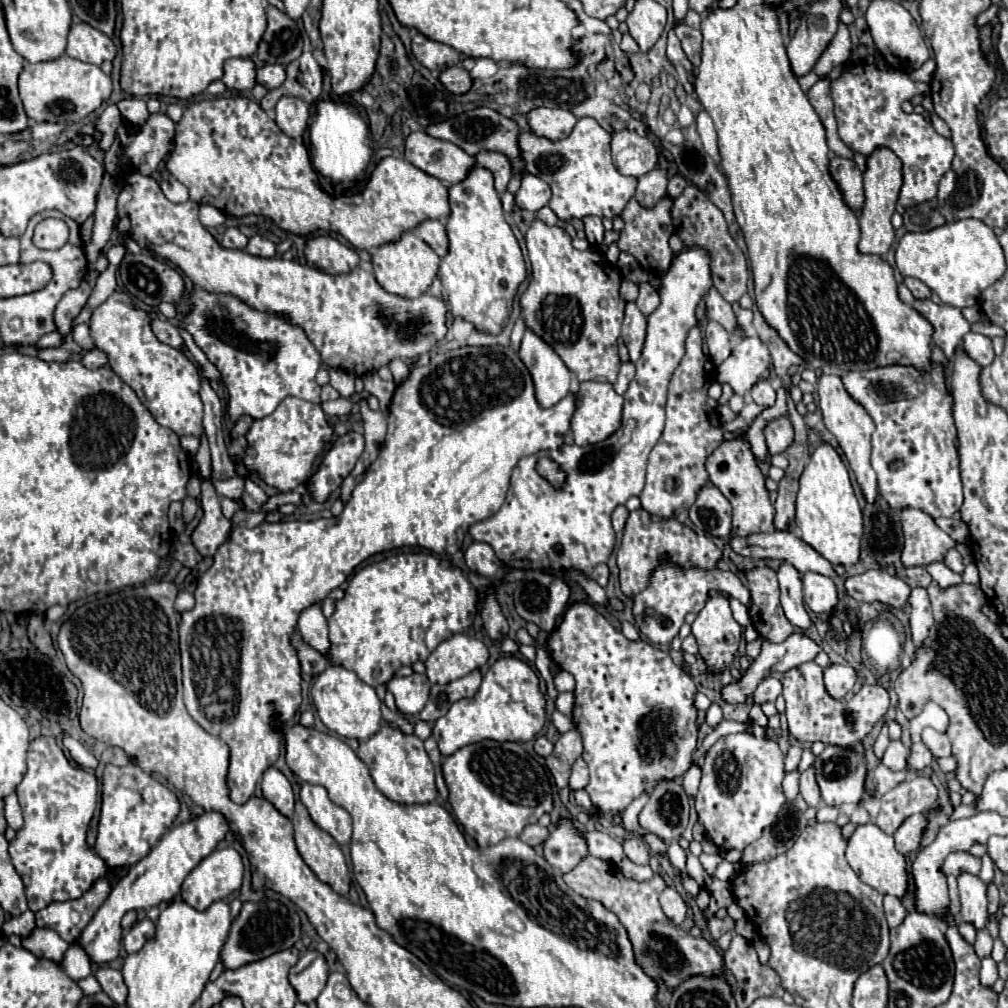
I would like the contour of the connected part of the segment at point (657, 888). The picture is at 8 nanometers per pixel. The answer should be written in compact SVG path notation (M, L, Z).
M584 856L578 862L578 866L566 872L562 878L576 894L580 894L582 898L592 898L602 902L610 912L618 916L632 942L636 964L650 978L662 980L670 992L692 976L722 976L724 960L718 954L718 950L706 938L702 936L694 938L682 926L670 922L670 918L666 918L666 914L662 912L658 896L666 888L666 882L660 874L654 874L652 880L636 882L624 878L620 870L616 870L608 862L602 862L600 858L594 856Z

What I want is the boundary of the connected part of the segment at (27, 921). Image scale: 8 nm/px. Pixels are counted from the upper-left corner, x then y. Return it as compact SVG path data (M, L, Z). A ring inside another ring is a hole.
M26 910L24 914L20 914L18 918L12 918L8 922L2 924L2 932L6 936L10 934L18 934L18 936L26 936L30 934L30 930L36 926L35 924L35 914L32 910Z

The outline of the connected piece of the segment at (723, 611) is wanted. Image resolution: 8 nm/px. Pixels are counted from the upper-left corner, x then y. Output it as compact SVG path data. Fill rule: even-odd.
M714 594L708 598L706 606L692 622L692 634L698 642L702 660L712 672L732 664L742 640L742 626L734 620L726 596Z

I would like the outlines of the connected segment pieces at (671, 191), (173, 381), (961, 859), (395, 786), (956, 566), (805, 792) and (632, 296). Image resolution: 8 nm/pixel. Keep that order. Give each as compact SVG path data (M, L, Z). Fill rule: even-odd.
M680 174L672 176L670 182L668 182L668 196L670 196L670 198L678 198L678 194L682 194L682 190L686 188L686 184L688 184L688 182L686 182Z
M115 291L102 302L90 318L90 336L96 348L104 350L110 360L110 368L138 394L140 402L150 410L158 424L174 430L178 436L200 436L202 426L202 400L200 400L200 372L186 354L162 344L150 326L146 310L134 306L130 297Z
M950 852L946 856L946 860L942 862L942 872L946 876L950 876L950 874L958 876L962 870L970 870L970 874L978 874L980 858L976 858L972 854L964 854L964 852Z
M382 726L372 738L360 742L358 758L368 766L376 788L390 800L400 804L434 802L438 792L434 784L434 766L424 750L424 742L416 736L406 736L400 730Z
M950 548L950 550L946 552L946 556L944 556L944 564L946 564L950 570L958 572L958 574L962 574L962 572L964 572L962 556L960 556L960 554L958 554L958 550L954 550L954 548Z
M814 766L802 772L800 776L800 794L808 802L808 806L816 806L820 802L820 788L816 784L816 772Z
M622 280L622 286L620 286L620 298L630 302L630 300L636 300L638 296L638 284L630 282L630 280Z

